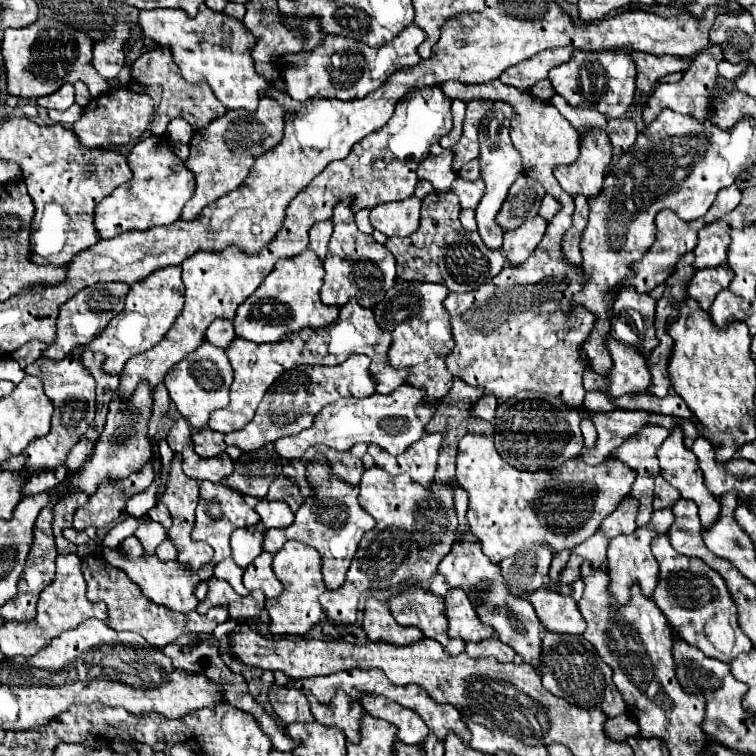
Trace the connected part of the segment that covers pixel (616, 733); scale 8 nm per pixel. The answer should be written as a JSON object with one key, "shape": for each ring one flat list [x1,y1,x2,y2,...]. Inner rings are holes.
{"shape":[[625,713,615,719,607,719,605,735,611,737,611,741,615,741,615,743,625,743,629,737,639,735,639,727,635,723,635,717]]}

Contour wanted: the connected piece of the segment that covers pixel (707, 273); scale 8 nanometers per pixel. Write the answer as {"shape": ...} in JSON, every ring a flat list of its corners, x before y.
{"shape":[[711,267,695,271,687,287,687,297,695,299,703,311,707,311,715,299,715,295,729,287,733,279,733,271,729,267]]}

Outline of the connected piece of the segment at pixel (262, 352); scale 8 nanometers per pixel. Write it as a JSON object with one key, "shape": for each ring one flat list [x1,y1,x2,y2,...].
{"shape":[[349,299,339,309,339,317,333,325,325,329,303,329,295,335,291,335,285,341,275,341,275,343,253,343,247,339,237,337,229,347,227,347,227,357,231,361,235,379,231,385,231,403,227,409,213,411,213,417,209,419,209,427,219,433,231,433,237,429,243,429,255,415,255,409,271,383,287,371,293,369,301,363,307,365,339,365,343,363,351,353,365,353,371,357,371,373,377,381,377,391,379,393,391,393,399,385,405,383,409,369,395,369,387,363,387,351,391,347,391,335,387,331,381,331,379,325,375,323,375,315,371,309,363,309,355,299]]}

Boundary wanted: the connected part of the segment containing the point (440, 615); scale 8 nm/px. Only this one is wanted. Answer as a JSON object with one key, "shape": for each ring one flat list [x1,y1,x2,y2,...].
{"shape":[[409,585,407,591,389,601,389,609,399,625,419,627,425,637,437,639,449,655,465,651,465,643,461,639,451,639,447,635,443,597,427,593,419,585]]}

